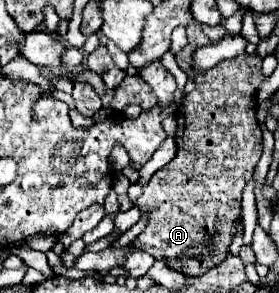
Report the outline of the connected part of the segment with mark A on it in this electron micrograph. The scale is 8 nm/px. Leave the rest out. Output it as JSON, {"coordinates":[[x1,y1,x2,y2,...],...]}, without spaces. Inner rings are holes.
{"coordinates":[[197,21,187,25,187,45,175,53,177,65,195,81,195,89,187,93,175,113,177,119,177,155,157,171,143,187,141,197,133,203,141,213,147,213,147,227,123,249,103,249,99,253,83,253,75,267,81,271,95,269,107,273,113,267,123,267,131,249,141,249,159,261,165,261,177,273,197,277,219,265,229,253,229,245,237,233,241,219,241,195,253,169,261,157,261,127,255,119,255,93,263,81,259,53,233,57,209,69,201,77,189,73,189,57,193,49,209,45,209,37]]}

